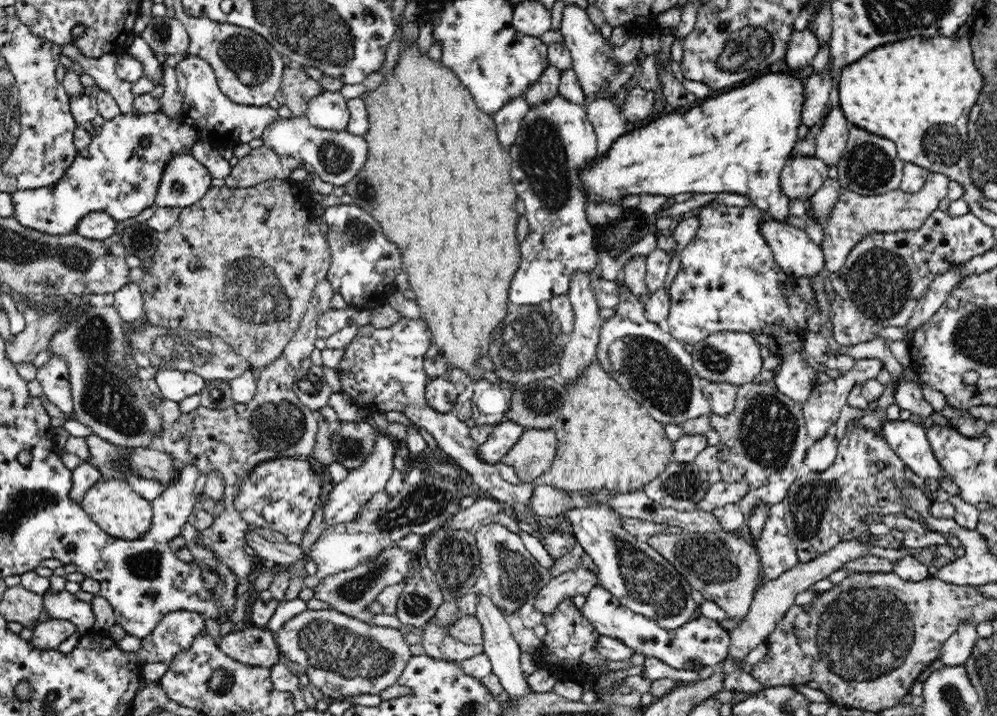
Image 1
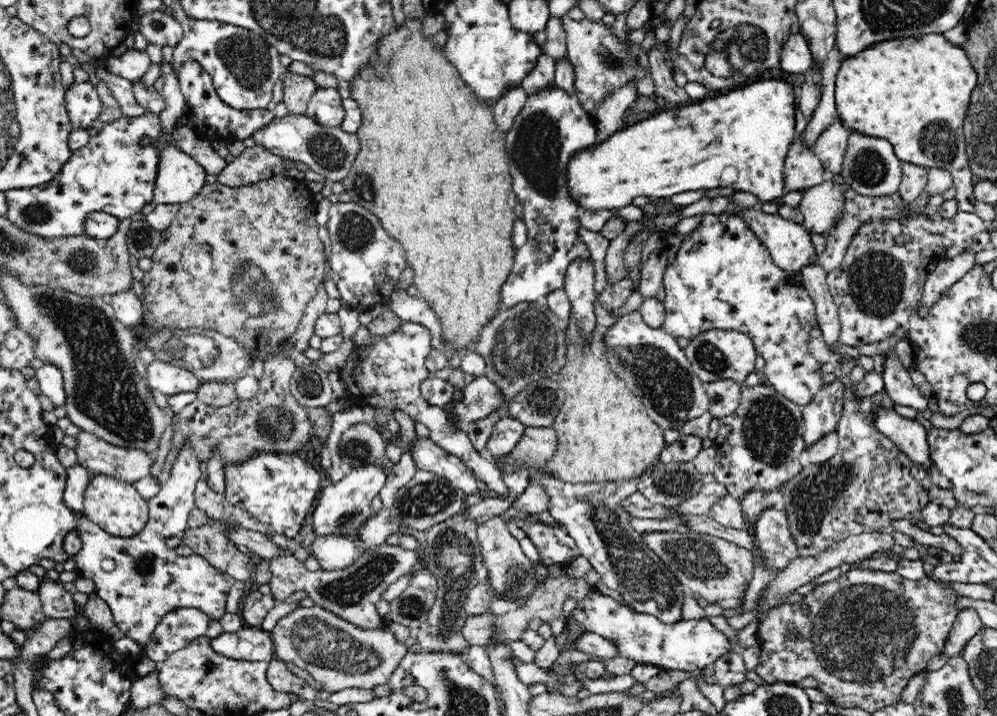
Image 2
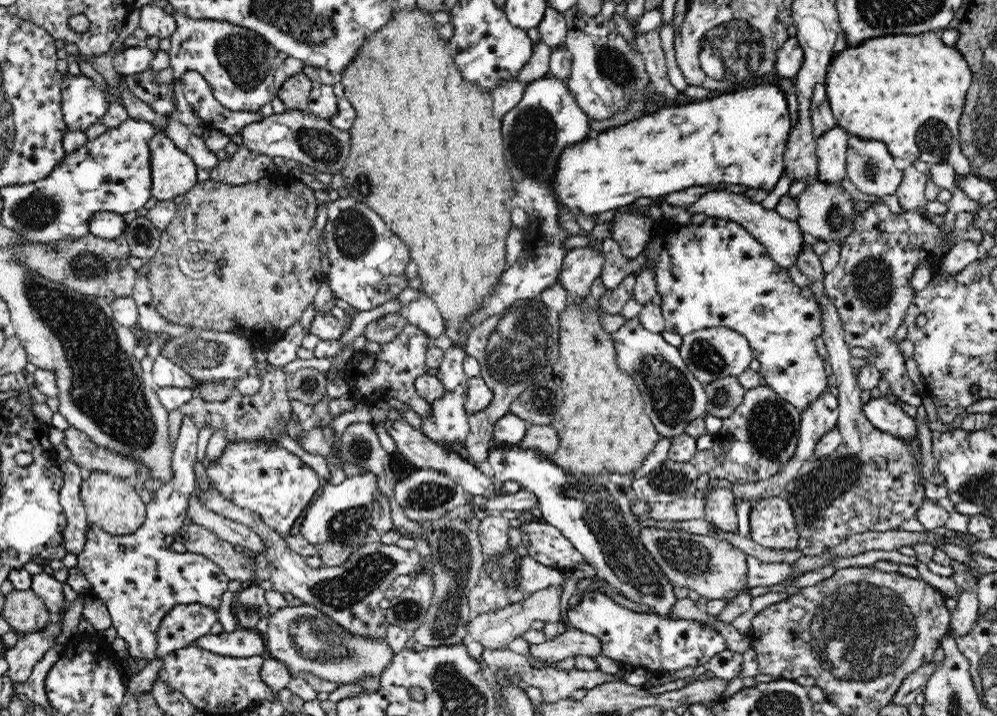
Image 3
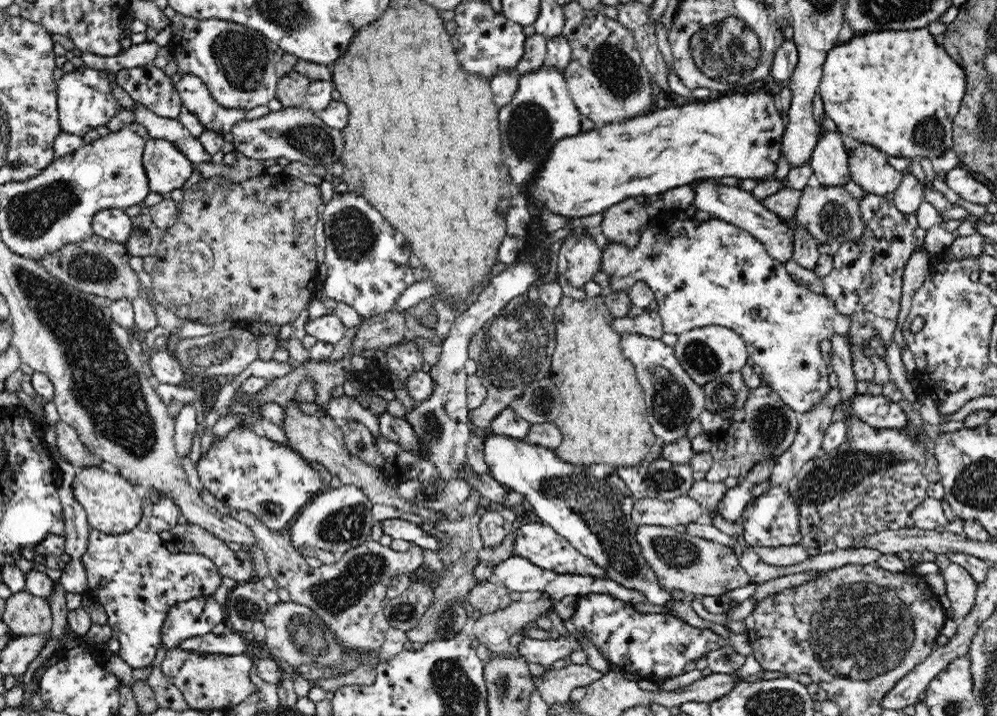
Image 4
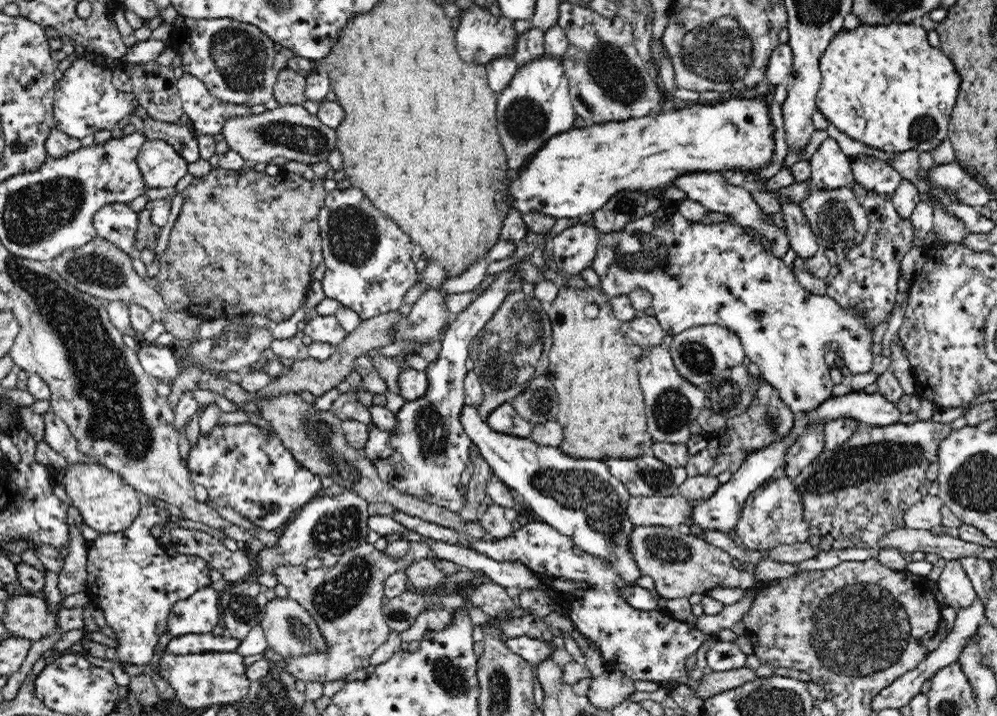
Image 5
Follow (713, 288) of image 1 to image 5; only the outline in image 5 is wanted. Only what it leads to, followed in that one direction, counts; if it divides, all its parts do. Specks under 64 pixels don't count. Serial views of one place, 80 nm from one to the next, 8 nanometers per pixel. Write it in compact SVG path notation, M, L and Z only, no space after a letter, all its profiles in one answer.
M668 205L628 222L623 229L599 233L591 269L600 277L600 289L609 298L629 295L637 289L651 293L655 317L672 337L693 326L718 325L733 330L740 338L745 356L758 365L766 383L778 389L782 400L795 412L814 410L831 397L833 383L830 367L824 361L826 344L834 342L842 349L845 366L852 374L873 368L872 332L868 319L856 309L840 306L833 298L816 295L804 289L793 271L781 258L767 254L762 243L753 239L732 222L705 225L682 216L678 208Z

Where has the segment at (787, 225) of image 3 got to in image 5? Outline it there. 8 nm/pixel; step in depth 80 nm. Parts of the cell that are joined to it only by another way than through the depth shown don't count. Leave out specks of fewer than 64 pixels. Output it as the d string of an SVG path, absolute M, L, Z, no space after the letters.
M694 171L693 173L686 172L676 177L669 186L680 188L686 193L687 198L698 202L707 211L722 213L729 216L733 224L738 224L742 228L751 228L763 234L767 240L767 248L771 250L772 254L778 258L783 258L788 248L791 247L789 237L786 236L786 227L778 228L773 225L770 216L764 215L762 209L758 207L756 201L752 199L750 192L746 192L741 186L734 186L729 184L724 175L720 171Z

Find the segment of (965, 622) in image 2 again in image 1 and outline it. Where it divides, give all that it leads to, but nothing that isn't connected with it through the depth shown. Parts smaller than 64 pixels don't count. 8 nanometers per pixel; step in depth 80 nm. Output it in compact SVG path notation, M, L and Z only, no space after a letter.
M962 625L943 642L939 659L946 666L963 665L977 640L976 628L972 625Z

